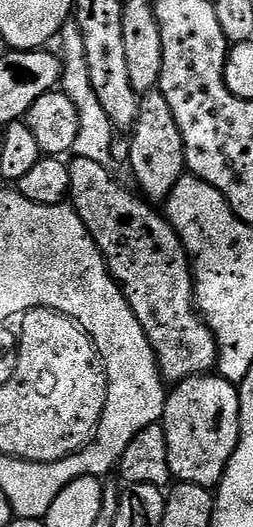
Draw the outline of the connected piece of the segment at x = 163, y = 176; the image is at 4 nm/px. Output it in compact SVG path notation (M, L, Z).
M147 93L140 98L139 116L131 133L131 171L139 182L138 190L148 200L166 200L168 193L184 178L185 164L181 133L163 95Z

